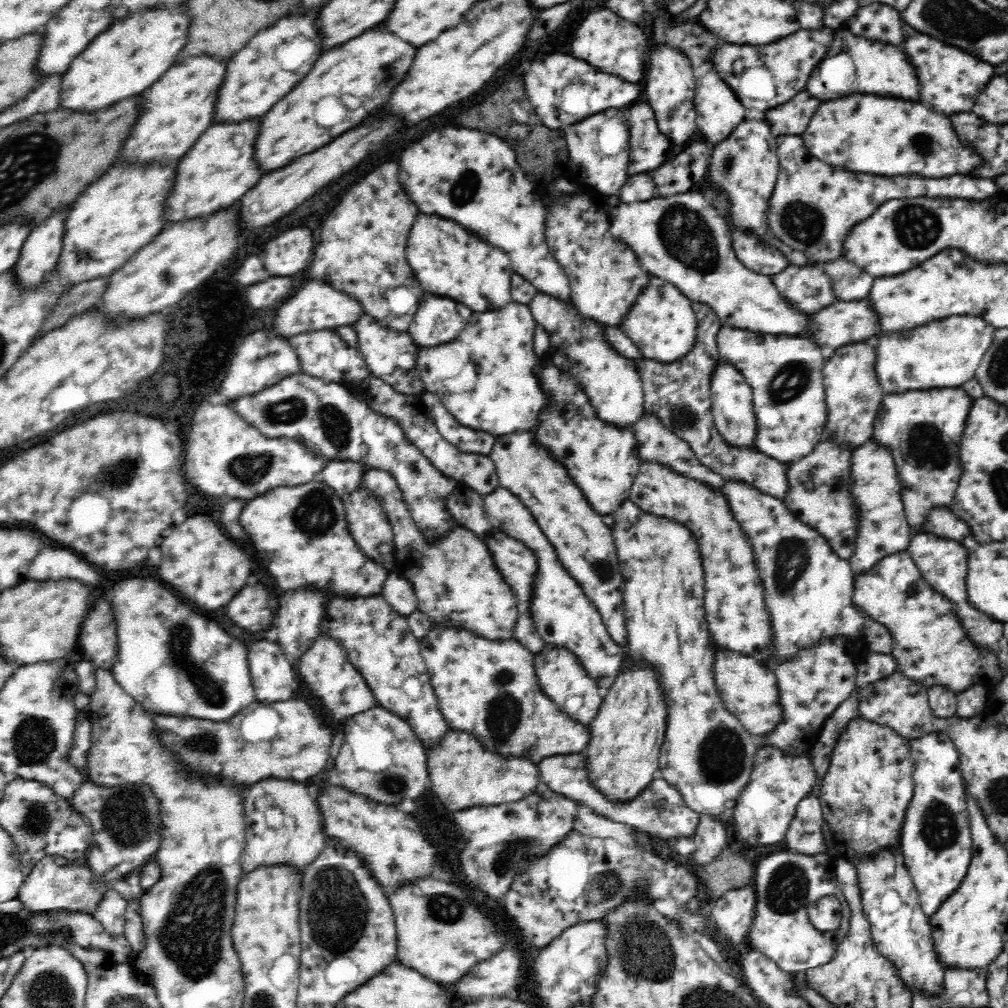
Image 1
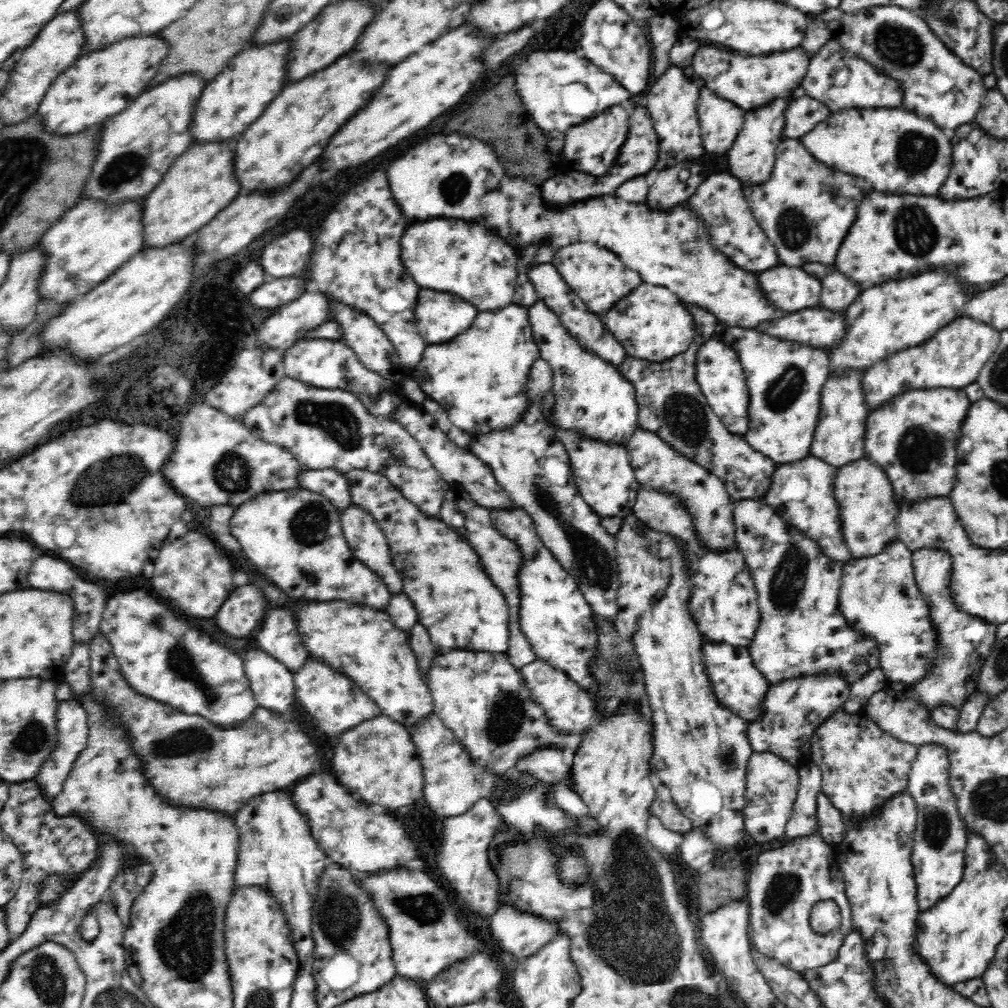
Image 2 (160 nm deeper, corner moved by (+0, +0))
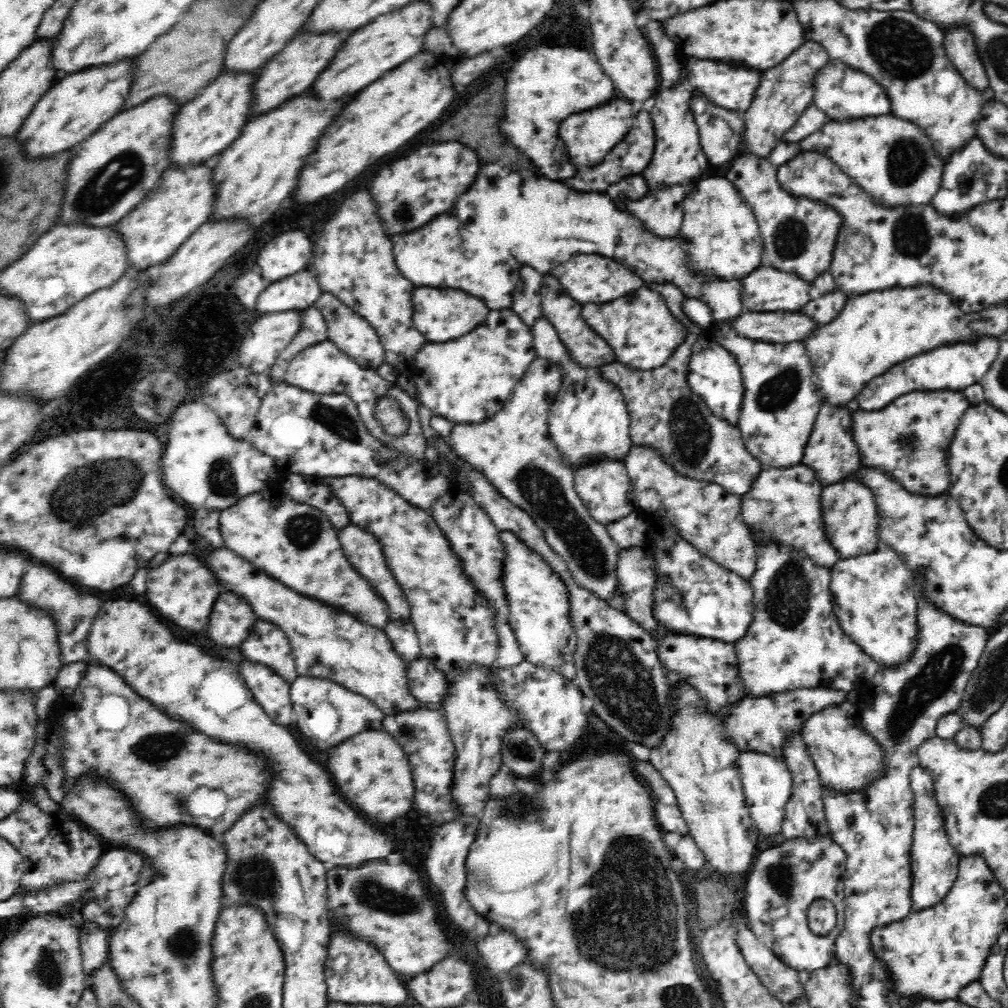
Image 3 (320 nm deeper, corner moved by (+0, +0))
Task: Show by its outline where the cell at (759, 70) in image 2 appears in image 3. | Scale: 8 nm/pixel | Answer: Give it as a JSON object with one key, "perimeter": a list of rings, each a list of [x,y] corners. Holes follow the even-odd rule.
{"perimeter":[[[690,58],[686,64],[688,76],[696,88],[700,88],[711,101],[725,109],[742,112],[748,110],[748,107],[754,100],[754,94],[760,88],[764,78],[764,71],[757,68],[740,68],[732,64],[722,64],[716,60],[700,60],[700,58]]]}

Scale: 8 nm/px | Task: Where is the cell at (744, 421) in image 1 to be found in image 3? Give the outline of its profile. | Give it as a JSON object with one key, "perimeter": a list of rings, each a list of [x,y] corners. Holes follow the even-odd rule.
{"perimeter":[[[704,328],[702,336],[693,344],[691,358],[688,364],[688,384],[693,392],[698,393],[710,410],[721,419],[734,427],[738,427],[742,404],[744,400],[744,383],[742,371],[736,357],[718,344],[711,328]]]}

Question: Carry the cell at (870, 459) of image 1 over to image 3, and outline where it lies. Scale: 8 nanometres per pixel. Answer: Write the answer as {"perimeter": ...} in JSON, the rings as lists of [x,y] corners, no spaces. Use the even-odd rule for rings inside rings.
{"perimeter":[[[856,472],[827,484],[823,490],[823,512],[825,513],[825,524],[827,534],[832,545],[840,551],[841,559],[854,558],[858,555],[866,555],[872,551],[881,549],[881,513],[877,506],[875,492],[868,483],[864,483]]]}

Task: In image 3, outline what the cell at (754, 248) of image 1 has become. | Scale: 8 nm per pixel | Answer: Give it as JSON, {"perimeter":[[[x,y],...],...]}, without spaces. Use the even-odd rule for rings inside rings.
{"perimeter":[[[704,178],[694,186],[694,190],[684,198],[683,223],[680,235],[686,239],[686,255],[690,255],[690,265],[704,275],[720,275],[726,279],[744,279],[756,268],[763,266],[764,241],[760,234],[760,226],[752,207],[746,199],[738,194],[736,185],[727,178]]]}

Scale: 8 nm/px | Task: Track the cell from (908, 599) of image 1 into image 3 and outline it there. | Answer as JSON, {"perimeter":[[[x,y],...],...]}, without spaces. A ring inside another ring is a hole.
{"perimeter":[[[882,546],[866,555],[843,558],[830,570],[832,604],[843,632],[883,668],[906,664],[919,641],[917,579],[907,562],[894,547]]]}

